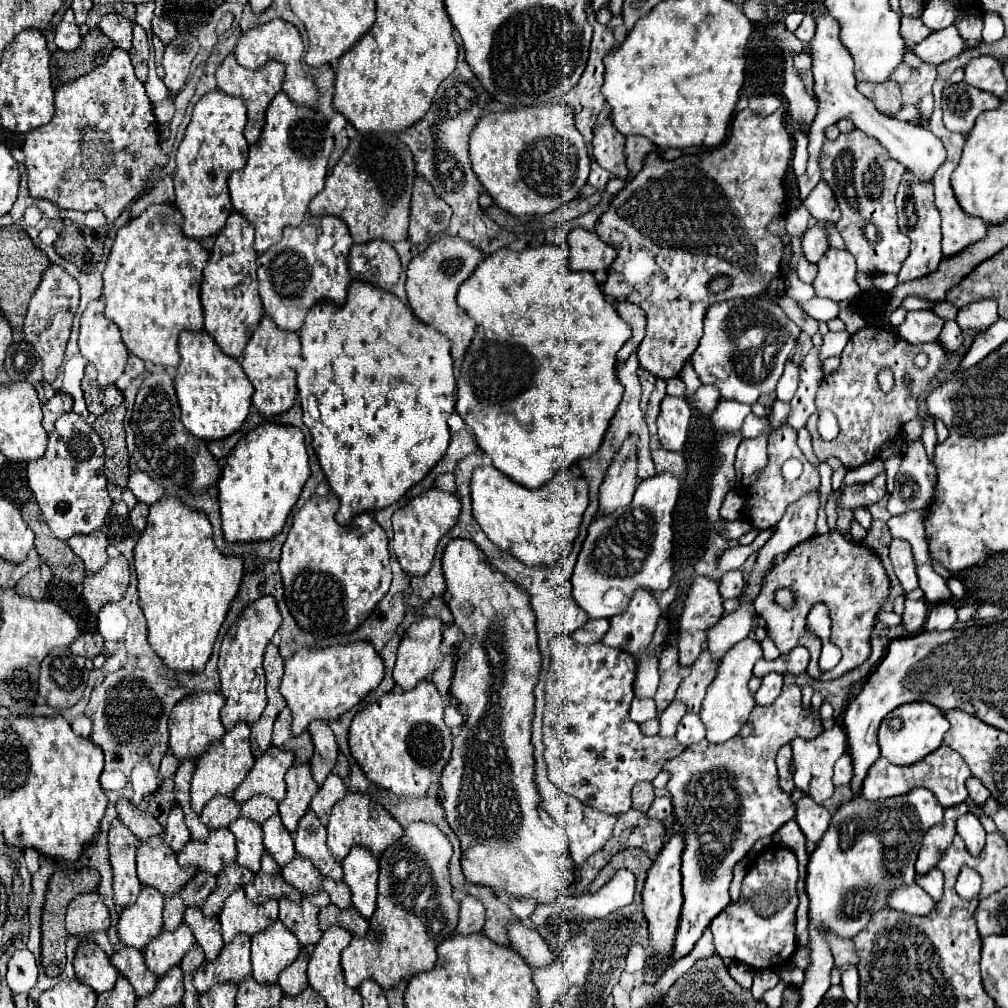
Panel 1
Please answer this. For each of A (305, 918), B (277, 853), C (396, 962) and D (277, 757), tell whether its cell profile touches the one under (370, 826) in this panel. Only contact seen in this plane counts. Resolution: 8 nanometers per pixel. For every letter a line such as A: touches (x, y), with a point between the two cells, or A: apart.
A: apart
B: apart
C: touches (392, 843)
D: apart

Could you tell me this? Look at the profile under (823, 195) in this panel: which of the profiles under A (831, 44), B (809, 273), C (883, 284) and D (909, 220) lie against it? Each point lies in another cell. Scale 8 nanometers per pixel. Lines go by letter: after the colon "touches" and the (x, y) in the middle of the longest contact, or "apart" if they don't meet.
A: touches (812, 189)
B: apart
C: apart
D: apart

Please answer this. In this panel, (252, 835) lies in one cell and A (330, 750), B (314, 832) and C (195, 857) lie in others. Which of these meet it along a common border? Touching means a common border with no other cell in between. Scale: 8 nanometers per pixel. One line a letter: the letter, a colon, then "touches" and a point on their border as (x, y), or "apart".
A: apart
B: apart
C: touches (235, 842)

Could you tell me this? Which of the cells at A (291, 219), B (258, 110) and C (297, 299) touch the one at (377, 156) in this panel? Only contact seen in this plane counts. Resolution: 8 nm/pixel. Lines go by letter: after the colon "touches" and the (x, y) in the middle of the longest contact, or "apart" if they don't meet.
A: touches (317, 194)
B: apart
C: touches (338, 218)

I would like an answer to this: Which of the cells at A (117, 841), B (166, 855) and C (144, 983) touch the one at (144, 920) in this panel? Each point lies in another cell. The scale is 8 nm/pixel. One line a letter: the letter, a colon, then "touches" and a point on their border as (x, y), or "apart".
A: touches (134, 901)
B: touches (155, 889)
C: touches (134, 948)

